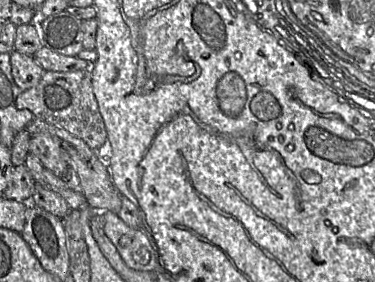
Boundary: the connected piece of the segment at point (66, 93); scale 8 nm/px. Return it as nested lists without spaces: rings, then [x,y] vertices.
[[[90,69],[72,72],[45,71],[34,87],[18,95],[16,106],[18,109],[28,109],[35,118],[63,128],[83,140],[94,151],[98,151],[107,140],[104,120],[93,92]]]

